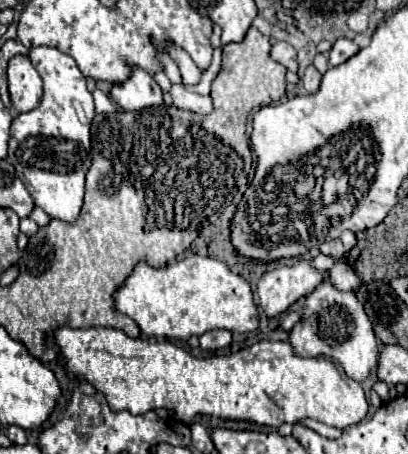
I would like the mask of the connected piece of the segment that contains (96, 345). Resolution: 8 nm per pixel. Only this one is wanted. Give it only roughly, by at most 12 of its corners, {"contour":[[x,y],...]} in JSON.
{"contour":[[58,328],[112,410],[278,428],[368,414],[328,358],[258,342],[194,358],[116,328]]}

